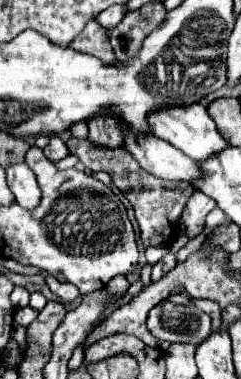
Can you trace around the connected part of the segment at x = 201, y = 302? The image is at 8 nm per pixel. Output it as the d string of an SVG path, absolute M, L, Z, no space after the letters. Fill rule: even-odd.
M194 299L194 305L198 305L204 313L210 315L212 319L212 329L218 329L218 321L220 321L220 305L216 301L210 299Z

